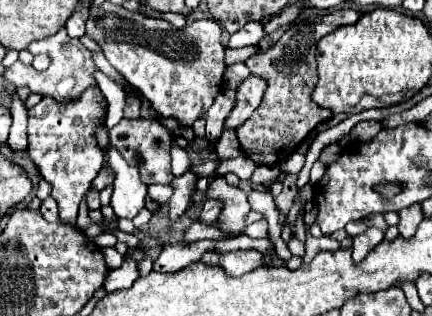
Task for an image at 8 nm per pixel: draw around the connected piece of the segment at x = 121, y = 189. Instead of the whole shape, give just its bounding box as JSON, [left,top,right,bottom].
[107,144,147,220]

